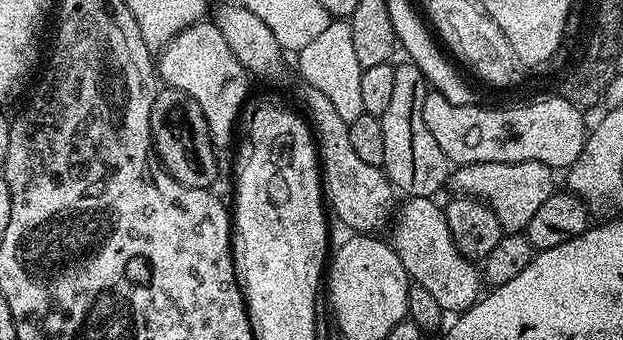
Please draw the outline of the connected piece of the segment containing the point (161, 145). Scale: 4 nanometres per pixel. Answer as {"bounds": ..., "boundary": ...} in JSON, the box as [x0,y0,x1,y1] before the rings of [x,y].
{"bounds":[149,88,219,189],"boundary":[[[162,88],[151,107],[149,130],[157,157],[176,181],[196,189],[208,189],[214,184],[219,153],[211,143],[207,119],[195,99],[177,89]]]}

